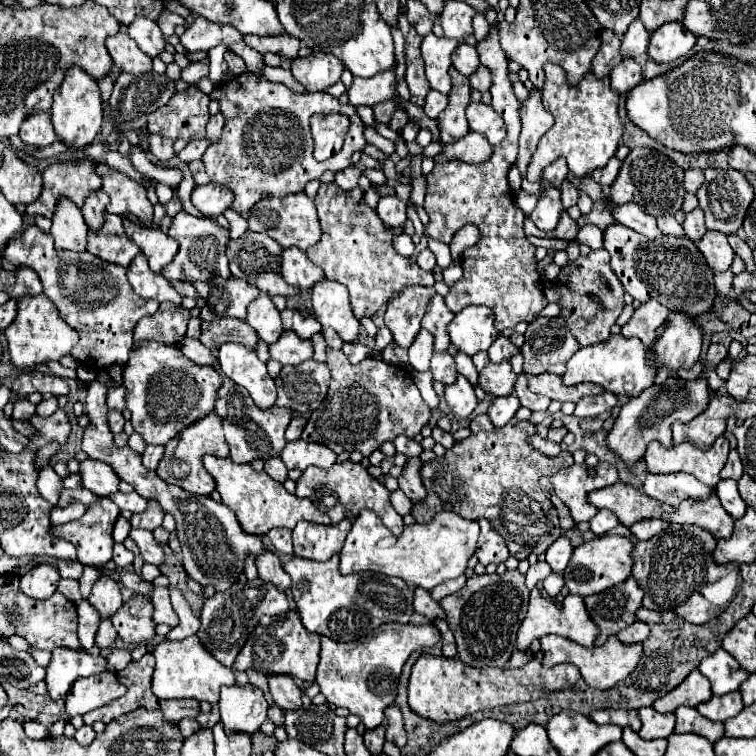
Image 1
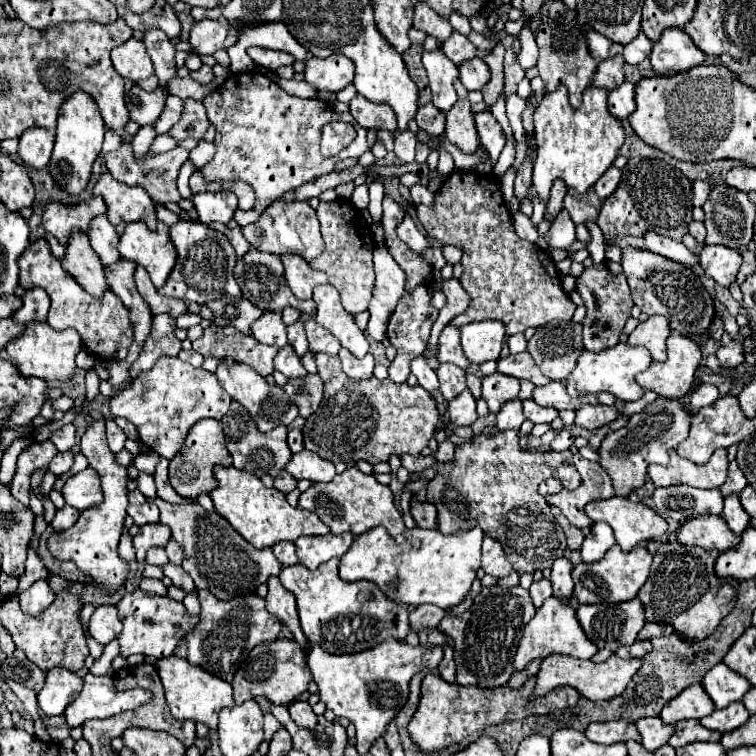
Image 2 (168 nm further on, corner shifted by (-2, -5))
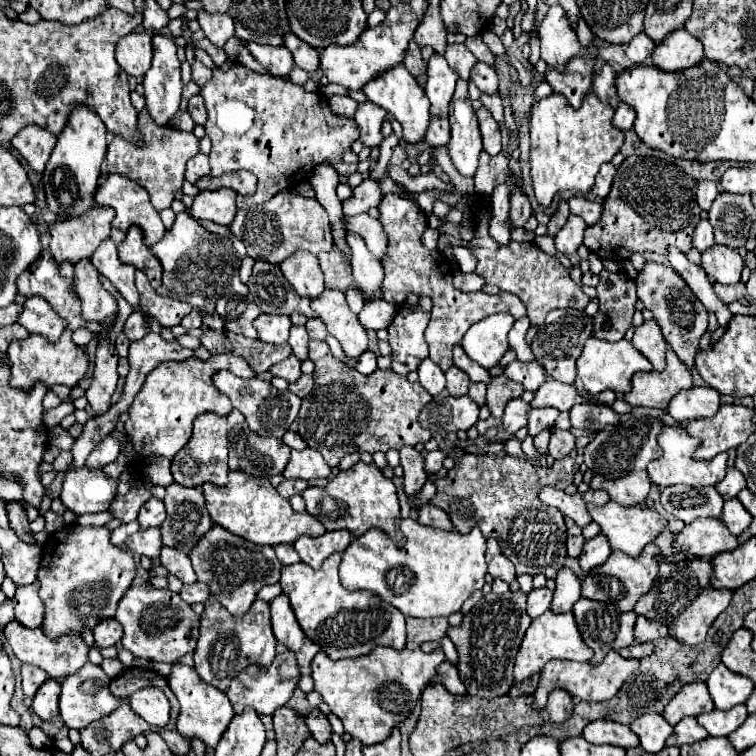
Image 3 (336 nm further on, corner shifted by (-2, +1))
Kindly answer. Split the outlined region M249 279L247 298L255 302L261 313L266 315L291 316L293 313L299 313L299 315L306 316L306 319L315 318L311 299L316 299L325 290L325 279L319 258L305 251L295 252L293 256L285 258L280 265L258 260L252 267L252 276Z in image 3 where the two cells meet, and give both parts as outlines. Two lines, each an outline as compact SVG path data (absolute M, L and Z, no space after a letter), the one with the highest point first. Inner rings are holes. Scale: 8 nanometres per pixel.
M297 251L285 258L279 268L299 296L316 299L325 290L325 279L317 255Z
M258 260L252 267L252 276L247 282L247 298L266 315L291 316L293 313L315 318L311 299L299 296L280 271L279 265Z

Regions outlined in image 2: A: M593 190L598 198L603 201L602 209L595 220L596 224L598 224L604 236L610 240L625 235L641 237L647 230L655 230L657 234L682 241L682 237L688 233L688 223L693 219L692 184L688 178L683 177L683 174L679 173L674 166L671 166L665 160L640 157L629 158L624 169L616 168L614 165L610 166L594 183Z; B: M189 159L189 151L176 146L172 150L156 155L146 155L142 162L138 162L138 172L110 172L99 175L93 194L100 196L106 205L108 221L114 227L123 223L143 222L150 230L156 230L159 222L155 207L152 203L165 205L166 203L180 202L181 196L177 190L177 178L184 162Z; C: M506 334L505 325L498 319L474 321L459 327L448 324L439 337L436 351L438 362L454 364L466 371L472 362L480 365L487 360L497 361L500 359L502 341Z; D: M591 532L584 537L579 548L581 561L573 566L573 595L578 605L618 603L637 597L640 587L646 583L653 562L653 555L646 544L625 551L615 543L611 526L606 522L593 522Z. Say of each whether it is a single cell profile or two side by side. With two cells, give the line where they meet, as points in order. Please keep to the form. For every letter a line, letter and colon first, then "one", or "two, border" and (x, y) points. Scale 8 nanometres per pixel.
A: two, border (621, 169), (617, 187), (603, 201)
B: two, border (108, 173), (129, 185), (139, 185), (153, 199)
C: two, border (459, 327), (460, 345), (470, 363)
D: two, border (614, 542), (603, 556), (596, 561), (580, 561)

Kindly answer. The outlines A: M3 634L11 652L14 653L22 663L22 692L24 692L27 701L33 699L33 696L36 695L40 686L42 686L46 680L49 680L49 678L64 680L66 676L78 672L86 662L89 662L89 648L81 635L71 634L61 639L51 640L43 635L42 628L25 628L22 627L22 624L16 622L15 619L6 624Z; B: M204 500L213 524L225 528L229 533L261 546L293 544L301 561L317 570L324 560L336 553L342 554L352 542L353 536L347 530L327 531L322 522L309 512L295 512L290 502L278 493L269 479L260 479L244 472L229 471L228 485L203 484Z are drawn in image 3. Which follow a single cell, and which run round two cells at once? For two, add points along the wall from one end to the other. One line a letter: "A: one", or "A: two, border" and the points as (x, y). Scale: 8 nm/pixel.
A: two, border (22, 664), (29, 663), (32, 666), (37, 666), (50, 677)
B: two, border (326, 530), (322, 535), (316, 537), (302, 535), (293, 543)

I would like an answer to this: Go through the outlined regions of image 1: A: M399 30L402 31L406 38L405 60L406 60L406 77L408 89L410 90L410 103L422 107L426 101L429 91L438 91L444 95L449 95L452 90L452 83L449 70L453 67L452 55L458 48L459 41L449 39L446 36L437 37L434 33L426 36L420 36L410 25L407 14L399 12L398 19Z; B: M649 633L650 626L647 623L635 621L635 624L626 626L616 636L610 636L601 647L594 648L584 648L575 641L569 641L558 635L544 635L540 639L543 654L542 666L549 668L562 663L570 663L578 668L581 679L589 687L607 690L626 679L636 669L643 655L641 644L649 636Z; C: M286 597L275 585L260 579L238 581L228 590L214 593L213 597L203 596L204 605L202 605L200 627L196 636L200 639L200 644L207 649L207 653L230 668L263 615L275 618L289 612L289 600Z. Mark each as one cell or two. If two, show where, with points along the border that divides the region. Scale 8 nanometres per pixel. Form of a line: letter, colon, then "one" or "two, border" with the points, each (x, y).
A: two, border (423, 36), (419, 48), (421, 59), (424, 63), (425, 77), (431, 89)
B: two, border (615, 637), (626, 644), (641, 643)
C: one

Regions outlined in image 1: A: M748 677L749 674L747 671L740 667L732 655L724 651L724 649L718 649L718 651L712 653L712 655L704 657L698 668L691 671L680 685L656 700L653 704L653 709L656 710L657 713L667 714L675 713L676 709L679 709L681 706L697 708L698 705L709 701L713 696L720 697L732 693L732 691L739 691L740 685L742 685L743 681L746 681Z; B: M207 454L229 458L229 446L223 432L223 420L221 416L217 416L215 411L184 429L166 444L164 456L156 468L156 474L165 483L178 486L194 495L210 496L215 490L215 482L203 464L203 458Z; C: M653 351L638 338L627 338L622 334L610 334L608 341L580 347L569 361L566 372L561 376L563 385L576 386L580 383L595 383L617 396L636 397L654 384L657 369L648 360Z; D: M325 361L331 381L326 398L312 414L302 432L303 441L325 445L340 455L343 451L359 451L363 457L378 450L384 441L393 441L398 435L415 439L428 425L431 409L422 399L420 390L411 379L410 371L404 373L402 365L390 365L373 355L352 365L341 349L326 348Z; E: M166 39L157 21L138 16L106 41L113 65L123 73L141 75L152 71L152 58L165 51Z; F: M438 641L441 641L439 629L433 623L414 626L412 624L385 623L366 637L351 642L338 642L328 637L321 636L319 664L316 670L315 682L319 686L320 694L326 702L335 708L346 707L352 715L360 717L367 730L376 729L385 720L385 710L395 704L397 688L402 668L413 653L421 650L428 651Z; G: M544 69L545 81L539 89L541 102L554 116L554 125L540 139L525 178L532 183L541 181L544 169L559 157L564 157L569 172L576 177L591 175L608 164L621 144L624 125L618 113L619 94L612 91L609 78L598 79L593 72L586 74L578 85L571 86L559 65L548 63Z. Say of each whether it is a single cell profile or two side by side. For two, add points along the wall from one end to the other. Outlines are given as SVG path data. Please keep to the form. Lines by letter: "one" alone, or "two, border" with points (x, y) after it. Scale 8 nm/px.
A: two, border (698, 668), (698, 671), (709, 683), (710, 691), (713, 695)
B: one
C: one
D: one
E: two, border (125, 28), (127, 34), (151, 58)
F: one
G: one

